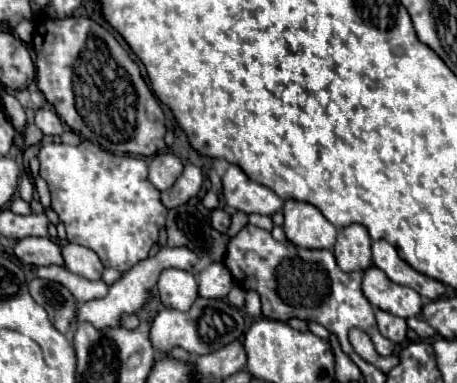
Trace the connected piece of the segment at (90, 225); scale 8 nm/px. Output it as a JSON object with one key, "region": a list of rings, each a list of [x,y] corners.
{"region":[[[82,140],[78,146],[68,144],[44,144],[38,152],[40,176],[46,180],[52,194],[52,210],[66,226],[68,242],[94,250],[102,264],[118,272],[128,272],[140,260],[148,258],[150,248],[158,240],[158,232],[166,222],[166,208],[160,202],[160,192],[148,180],[148,164],[138,156],[116,156],[102,150],[90,140]]]}

